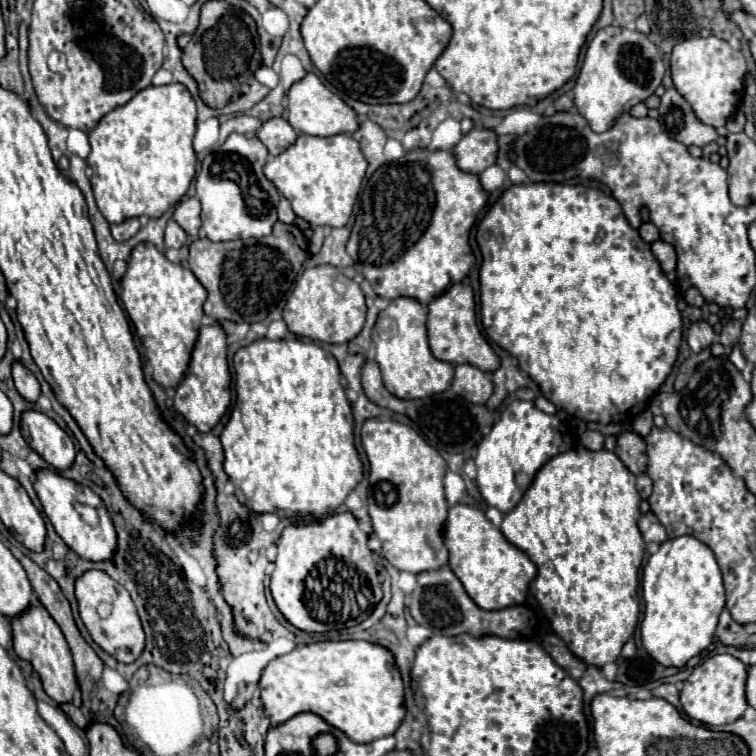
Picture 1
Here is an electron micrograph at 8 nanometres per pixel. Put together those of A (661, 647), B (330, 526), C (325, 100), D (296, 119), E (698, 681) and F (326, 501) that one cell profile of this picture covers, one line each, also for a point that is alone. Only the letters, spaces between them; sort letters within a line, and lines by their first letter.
A
B
C D
E
F

